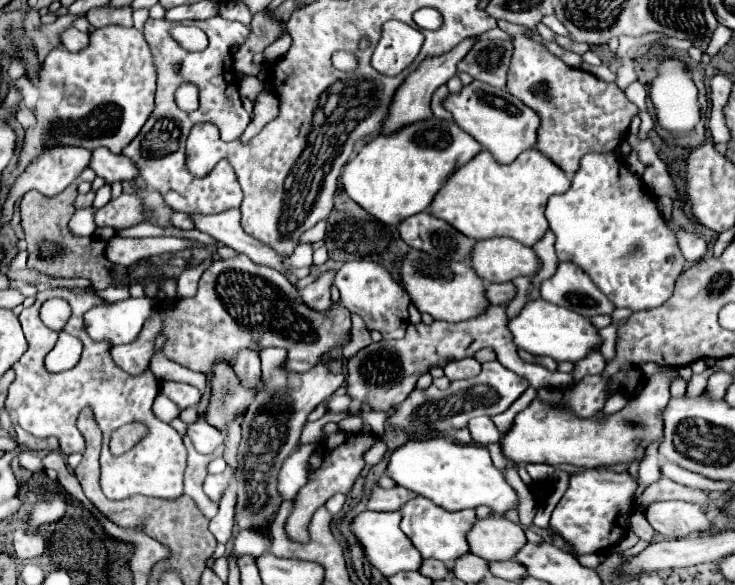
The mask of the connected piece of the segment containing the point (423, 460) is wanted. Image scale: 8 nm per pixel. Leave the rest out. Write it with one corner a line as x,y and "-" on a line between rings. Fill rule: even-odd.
442,436
408,440
400,448
396,448
388,460
388,476
398,486
420,494
446,510
476,508
480,504
486,504
494,512
504,514
506,510
516,508
518,504
516,492
508,486
504,474
494,468
490,454
484,446
460,444

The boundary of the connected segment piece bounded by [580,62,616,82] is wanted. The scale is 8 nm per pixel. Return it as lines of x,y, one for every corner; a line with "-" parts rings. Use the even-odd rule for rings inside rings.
582,62
580,64
580,68
582,70
586,70
586,72
592,72
592,74
596,74
600,80
608,80
608,82
614,82
614,78
616,78
616,74
606,66
606,64
600,64
600,66
590,66
590,64
586,64
586,62

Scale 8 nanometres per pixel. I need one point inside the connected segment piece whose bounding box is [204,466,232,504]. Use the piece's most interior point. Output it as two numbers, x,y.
215,484

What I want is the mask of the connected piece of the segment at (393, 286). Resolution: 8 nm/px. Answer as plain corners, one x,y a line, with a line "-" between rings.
368,260
348,262
336,272
334,282
340,290
340,304
346,306
352,314
362,316
368,330
378,330
386,340
396,340
406,334
410,300
408,294
400,288
400,284
390,276
386,268

